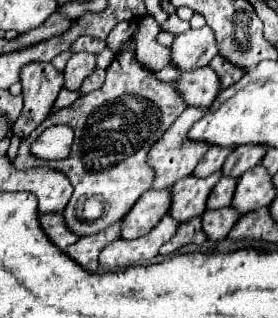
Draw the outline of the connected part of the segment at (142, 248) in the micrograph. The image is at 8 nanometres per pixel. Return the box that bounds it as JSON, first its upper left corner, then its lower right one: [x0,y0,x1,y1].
[98,215,178,269]

